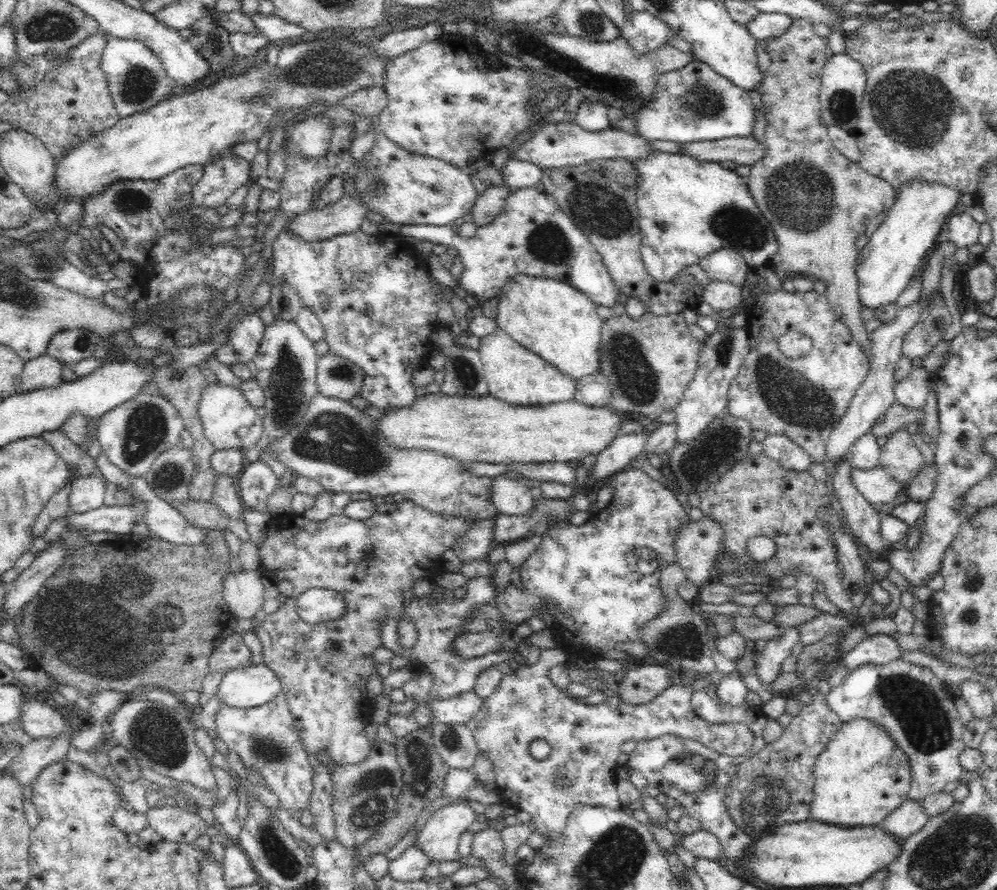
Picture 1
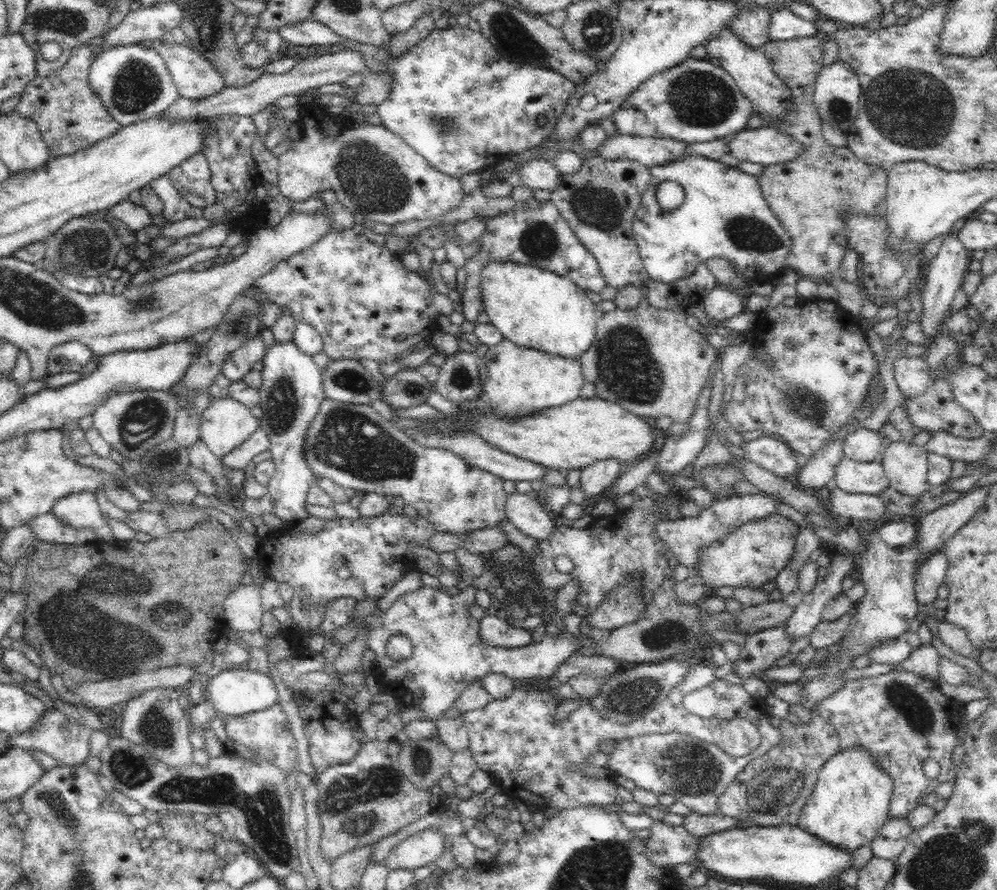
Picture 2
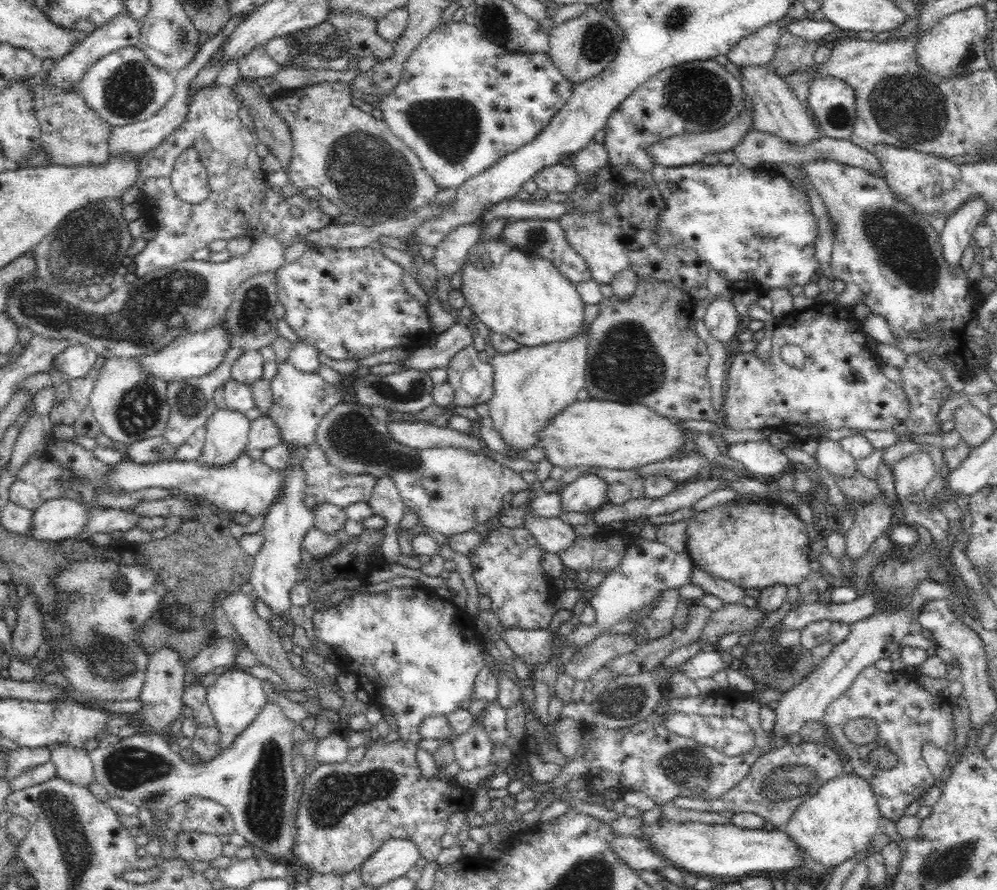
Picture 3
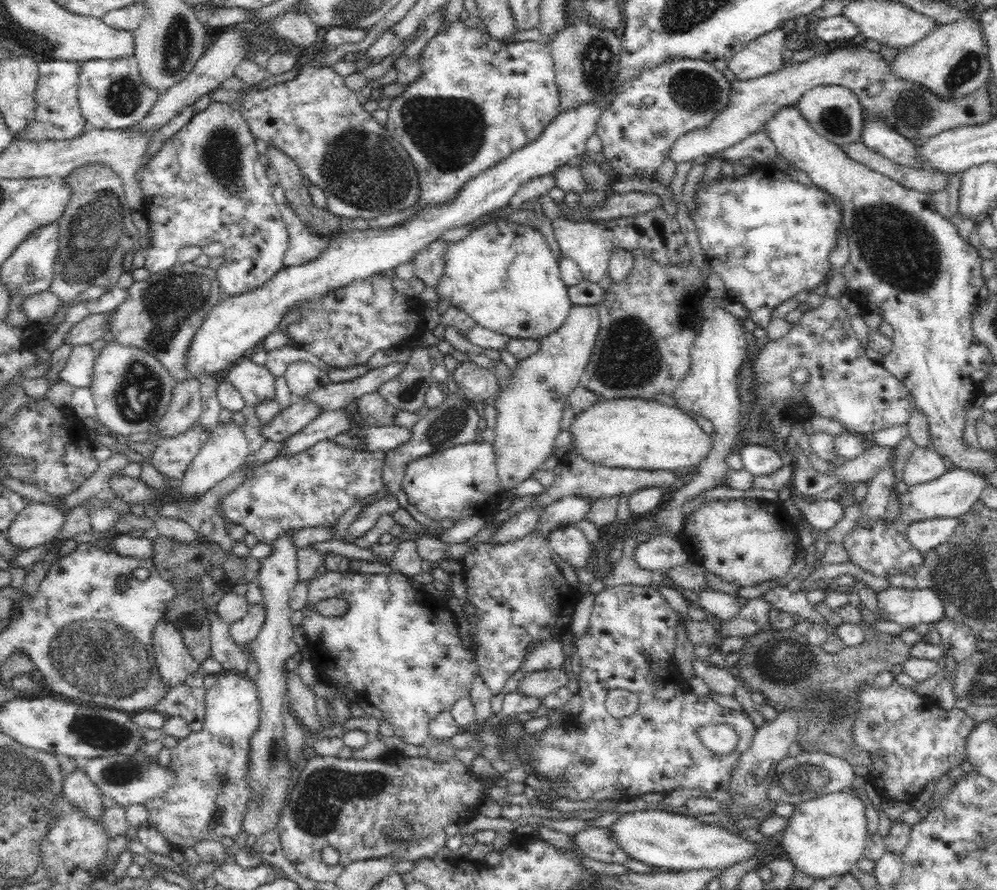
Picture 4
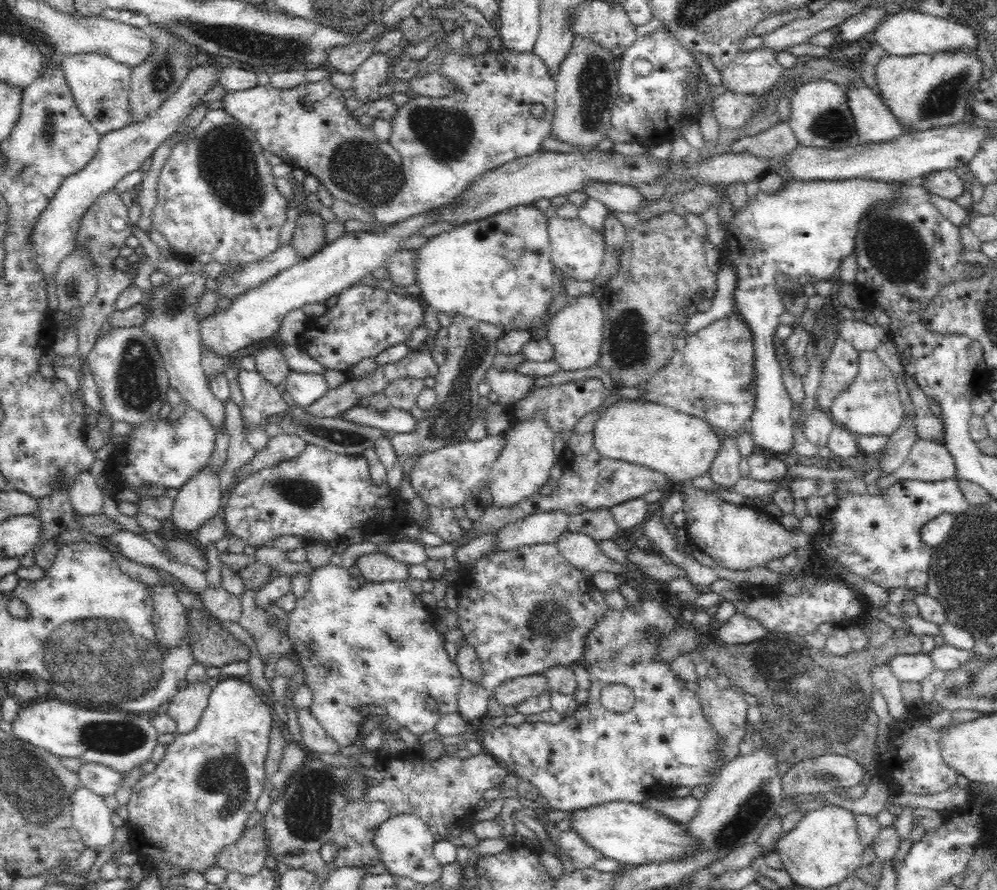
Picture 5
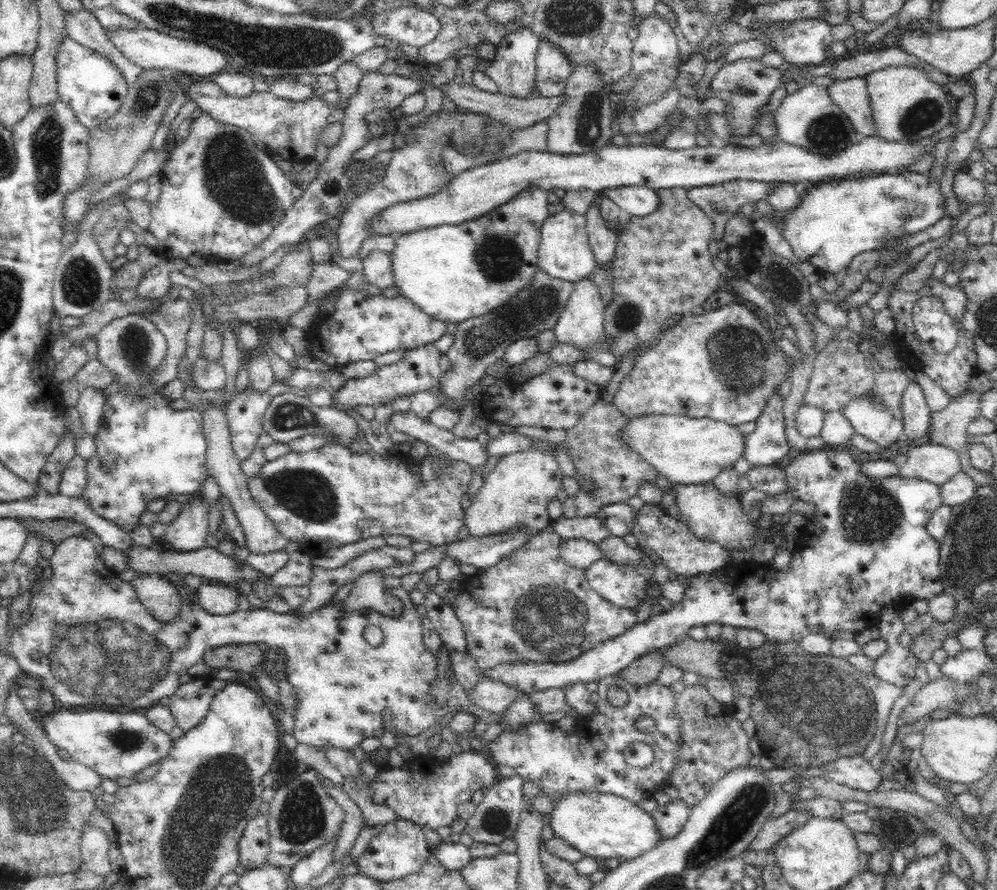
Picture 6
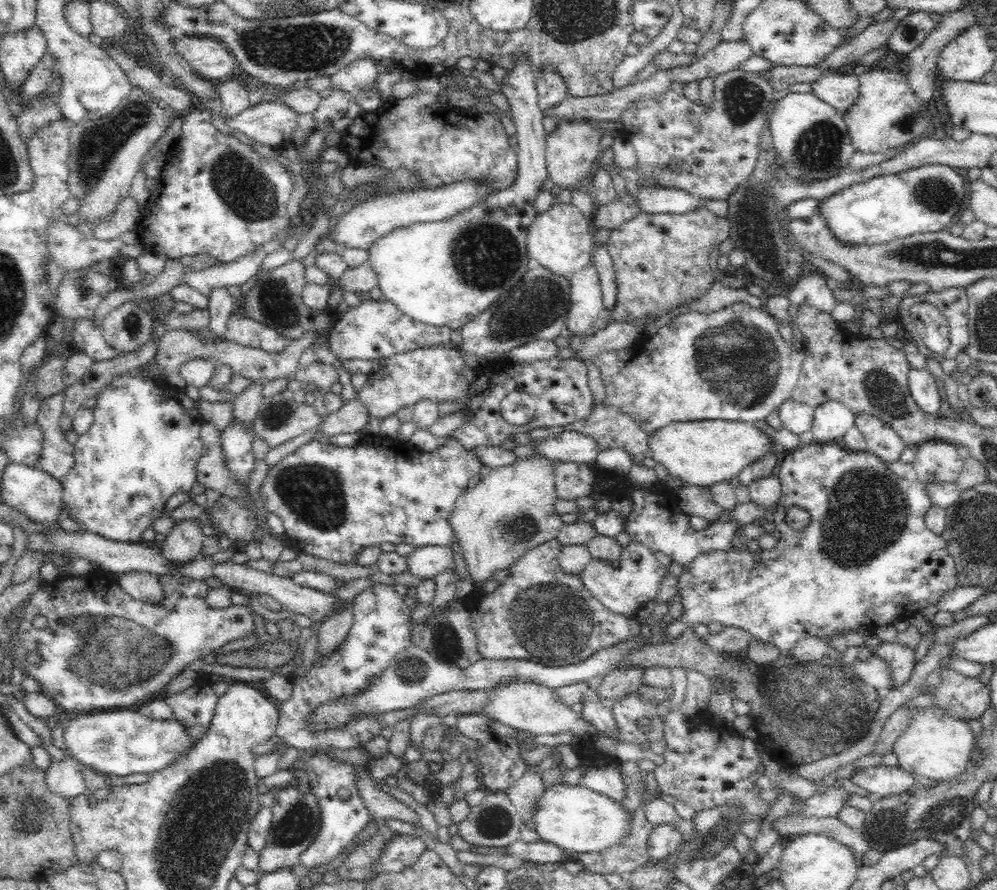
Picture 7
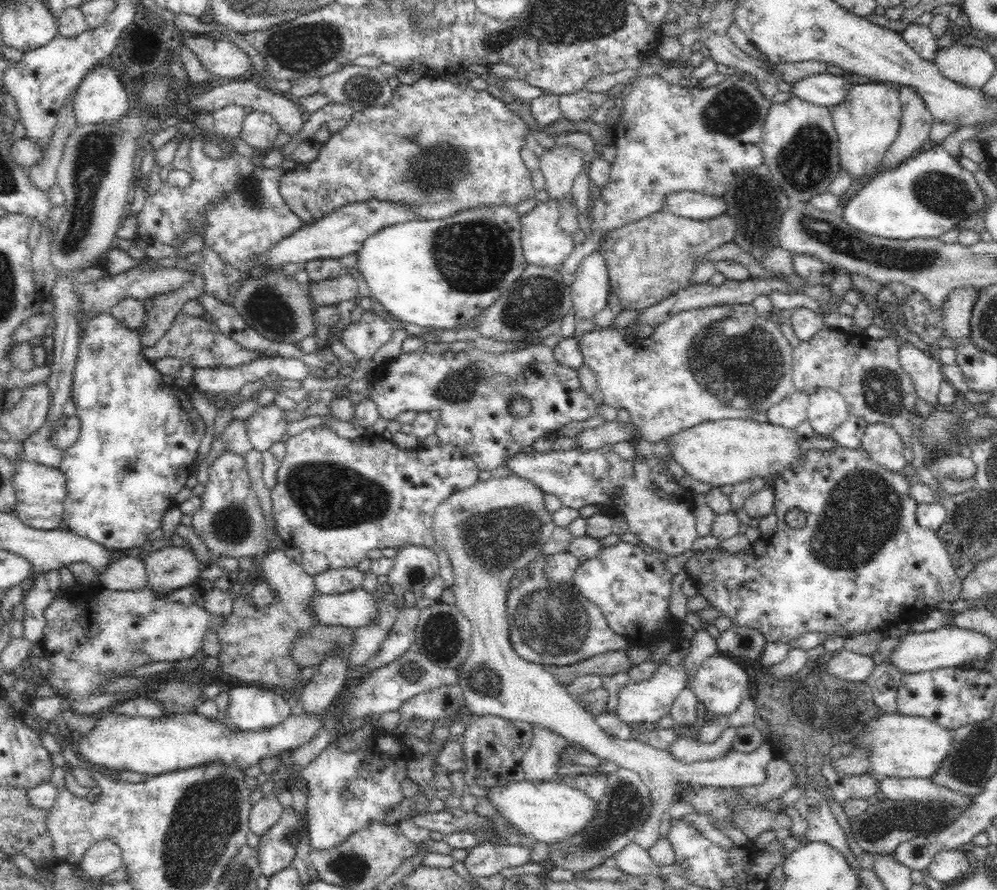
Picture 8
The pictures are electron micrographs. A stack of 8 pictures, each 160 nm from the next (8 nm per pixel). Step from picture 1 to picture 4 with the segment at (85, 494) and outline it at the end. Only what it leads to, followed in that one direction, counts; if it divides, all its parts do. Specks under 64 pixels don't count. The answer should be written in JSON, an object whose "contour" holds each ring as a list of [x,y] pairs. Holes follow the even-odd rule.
{"contour":[[[27,502],[5,535],[16,548],[24,550],[53,542],[63,529],[67,513],[59,506]]]}

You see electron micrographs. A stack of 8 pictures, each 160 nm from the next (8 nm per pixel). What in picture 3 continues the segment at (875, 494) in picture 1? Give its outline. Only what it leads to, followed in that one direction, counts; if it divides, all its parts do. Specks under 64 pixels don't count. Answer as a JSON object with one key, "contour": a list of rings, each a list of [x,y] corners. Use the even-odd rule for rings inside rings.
{"contour":[[[820,438],[818,451],[814,455],[821,468],[826,469],[834,477],[855,477],[861,471],[856,459],[846,452],[839,442],[828,438]]]}

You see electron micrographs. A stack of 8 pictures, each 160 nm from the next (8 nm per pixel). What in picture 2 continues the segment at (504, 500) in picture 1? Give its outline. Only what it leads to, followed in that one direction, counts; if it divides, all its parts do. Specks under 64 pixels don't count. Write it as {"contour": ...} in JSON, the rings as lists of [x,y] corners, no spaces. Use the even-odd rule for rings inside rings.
{"contour":[[[534,491],[508,495],[505,502],[505,518],[520,532],[532,536],[535,540],[544,540],[548,538],[548,534],[552,534],[555,525],[537,496]]]}

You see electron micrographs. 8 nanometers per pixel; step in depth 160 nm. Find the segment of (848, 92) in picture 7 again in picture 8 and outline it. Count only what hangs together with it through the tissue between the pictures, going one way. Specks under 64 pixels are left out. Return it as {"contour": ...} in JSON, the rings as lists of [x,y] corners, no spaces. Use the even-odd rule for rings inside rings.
{"contour":[[[824,71],[797,80],[791,94],[812,104],[831,108],[844,102],[852,85],[845,73],[834,75]]]}

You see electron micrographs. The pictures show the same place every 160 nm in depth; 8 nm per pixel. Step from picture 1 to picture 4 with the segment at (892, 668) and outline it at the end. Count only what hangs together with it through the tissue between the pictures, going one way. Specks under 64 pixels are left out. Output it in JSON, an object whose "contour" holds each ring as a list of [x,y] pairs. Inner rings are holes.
{"contour":[[[896,681],[886,688],[873,685],[874,682],[865,683],[859,687],[857,700],[860,702],[860,713],[851,727],[851,734],[857,746],[868,752],[872,760],[872,770],[866,776],[884,799],[910,802],[918,796],[924,786],[930,782],[938,781],[942,774],[947,774],[954,766],[962,765],[965,761],[966,742],[977,723],[958,708],[946,711],[932,698],[932,696],[917,695],[912,689],[900,686]],[[876,724],[874,731],[869,728]]]}

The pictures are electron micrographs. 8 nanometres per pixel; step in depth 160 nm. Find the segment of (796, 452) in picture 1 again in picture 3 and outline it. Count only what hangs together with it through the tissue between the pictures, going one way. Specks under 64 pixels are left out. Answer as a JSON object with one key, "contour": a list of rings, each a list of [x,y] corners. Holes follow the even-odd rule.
{"contour":[[[768,439],[731,442],[727,447],[727,453],[734,460],[760,476],[784,473],[784,468],[791,462],[784,451],[776,449]]]}

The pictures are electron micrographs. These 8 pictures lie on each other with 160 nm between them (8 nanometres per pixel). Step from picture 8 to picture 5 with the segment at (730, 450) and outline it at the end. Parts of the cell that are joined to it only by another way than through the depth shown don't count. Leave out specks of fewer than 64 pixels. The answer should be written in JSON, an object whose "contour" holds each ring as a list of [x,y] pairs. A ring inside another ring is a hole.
{"contour":[[[620,398],[606,406],[604,411],[598,412],[592,427],[592,445],[600,453],[600,456],[638,464],[656,472],[662,472],[667,476],[671,485],[687,484],[695,476],[706,474],[714,456],[718,454],[718,448],[720,448],[720,437],[716,436],[715,428],[708,425],[706,421],[648,400]]]}

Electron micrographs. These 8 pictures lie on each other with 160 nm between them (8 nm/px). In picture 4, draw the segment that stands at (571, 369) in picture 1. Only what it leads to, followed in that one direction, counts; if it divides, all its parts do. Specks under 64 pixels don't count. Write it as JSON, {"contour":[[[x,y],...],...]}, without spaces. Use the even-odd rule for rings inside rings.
{"contour":[[[504,219],[476,227],[464,240],[448,246],[446,270],[435,288],[440,295],[439,300],[448,300],[448,304],[467,312],[480,326],[505,334],[510,339],[539,340],[554,333],[567,321],[574,306],[568,295],[569,287],[562,281],[559,262],[541,232],[534,225],[507,224]]]}

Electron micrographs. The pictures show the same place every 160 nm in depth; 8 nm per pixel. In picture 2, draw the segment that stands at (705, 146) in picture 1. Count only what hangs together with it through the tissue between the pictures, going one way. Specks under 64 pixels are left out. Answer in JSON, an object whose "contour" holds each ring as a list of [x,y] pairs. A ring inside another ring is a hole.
{"contour":[[[766,124],[760,128],[744,128],[728,142],[728,152],[739,162],[746,160],[763,166],[792,160],[800,150],[804,147],[798,141]]]}

